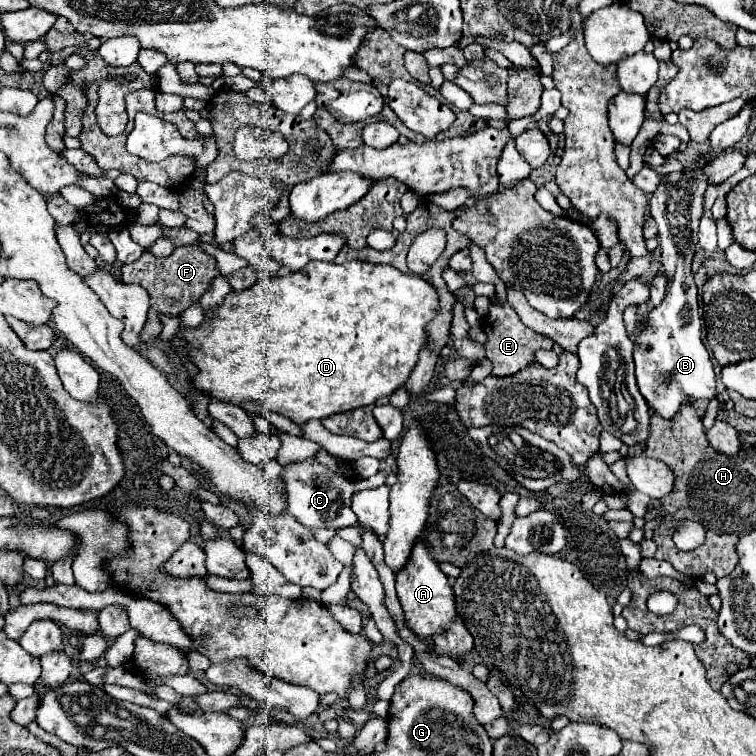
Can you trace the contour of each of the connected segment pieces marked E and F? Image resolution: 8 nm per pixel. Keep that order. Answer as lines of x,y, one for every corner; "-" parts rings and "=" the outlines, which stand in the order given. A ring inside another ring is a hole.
496,292
490,296
490,312
482,320
482,330
488,336
484,348
486,348
486,358
494,364
494,370
492,370
494,376
514,376
518,370
534,362
536,350
552,350
552,344
554,344
550,338
526,328
508,302
496,304
=
180,246
170,256
162,256
162,258
152,256
150,252
144,252
140,260
124,264
120,272
122,272
120,274
122,282
140,284
150,294
148,322
146,322
142,334
140,334
140,340
144,344
160,336
162,326
164,326
160,322
160,316
168,316
168,318
180,316
188,306
198,302
198,298
210,288
212,280
220,274
218,266
216,266
216,260
198,246

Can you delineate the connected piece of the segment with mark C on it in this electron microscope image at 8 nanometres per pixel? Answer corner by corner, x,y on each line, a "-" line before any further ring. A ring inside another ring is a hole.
306,458
302,462
292,462
284,466
282,480
286,482
288,490
288,512
302,522
306,528
344,528
356,524
356,514
350,508
350,496
362,488
364,484
352,484
350,480
334,474
330,468
320,464
316,458

